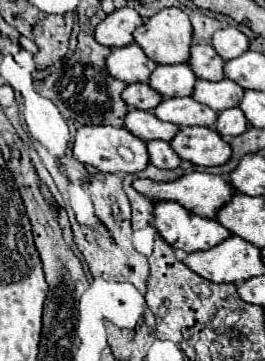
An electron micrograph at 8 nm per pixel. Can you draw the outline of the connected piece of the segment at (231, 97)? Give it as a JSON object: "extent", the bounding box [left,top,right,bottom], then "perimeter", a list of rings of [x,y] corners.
{"extent":[192,79,244,113],"perimeter":[[[200,79],[194,87],[194,93],[192,93],[192,97],[198,103],[208,105],[216,113],[222,109],[228,109],[228,107],[238,107],[242,95],[244,95],[244,89],[230,79],[222,79],[216,83]]]}

